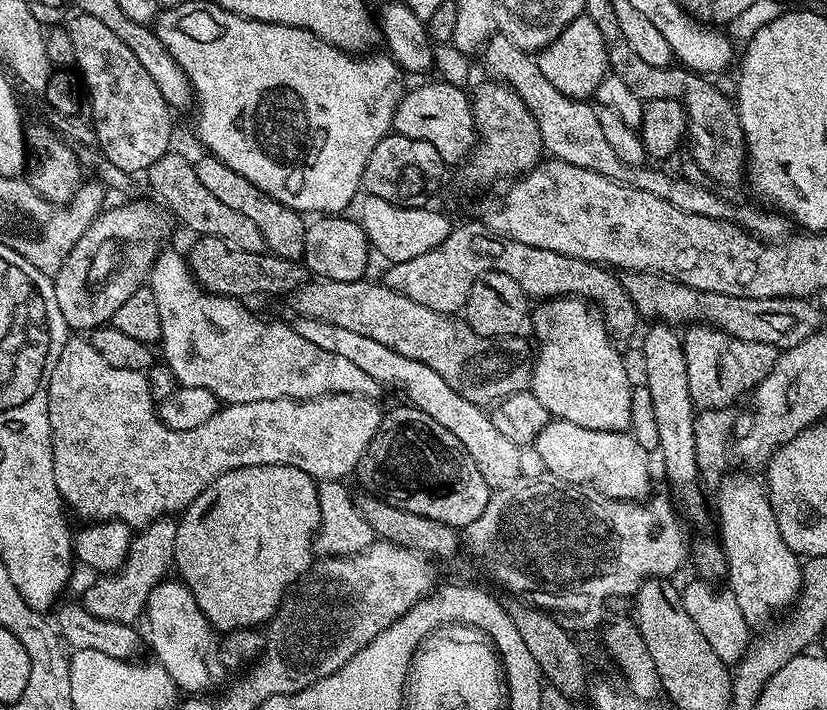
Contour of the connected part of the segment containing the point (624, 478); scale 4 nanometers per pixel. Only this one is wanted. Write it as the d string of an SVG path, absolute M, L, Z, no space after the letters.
M552 418L537 434L534 450L544 463L543 471L547 475L593 488L615 500L640 502L649 495L648 487L652 484L652 472L648 469L650 454L642 450L631 431L590 430L586 426L574 426L574 422Z

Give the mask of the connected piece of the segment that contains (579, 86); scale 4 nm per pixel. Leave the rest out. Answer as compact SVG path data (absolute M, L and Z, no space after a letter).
M586 14L574 18L574 22L570 22L570 26L566 26L566 30L562 30L562 34L558 34L554 42L550 42L550 46L541 48L536 61L538 70L546 74L546 79L555 89L576 100L587 101L595 97L598 86L610 72L606 42L598 26L594 26L594 22Z

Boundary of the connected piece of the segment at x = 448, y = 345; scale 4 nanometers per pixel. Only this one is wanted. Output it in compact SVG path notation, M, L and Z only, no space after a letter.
M365 278L354 282L334 282L313 279L305 283L304 287L297 288L291 297L293 313L296 316L309 316L322 322L334 322L334 326L355 330L365 338L374 338L374 342L382 342L382 346L390 346L390 350L406 358L414 358L414 362L422 362L422 366L430 366L434 374L440 374L446 380L450 390L458 390L462 398L481 406L492 406L516 392L525 391L531 385L534 352L531 347L528 349L527 342L522 338L523 335L483 336L475 332L463 318L457 318L446 312L426 310L426 306L418 306L418 302L410 302L410 298L390 290L383 282L371 284L370 280Z

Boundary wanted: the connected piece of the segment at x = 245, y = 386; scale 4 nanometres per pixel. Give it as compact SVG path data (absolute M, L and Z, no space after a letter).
M161 251L148 273L147 287L154 294L158 315L162 317L162 334L159 343L164 344L163 363L174 374L179 387L201 387L210 390L224 404L262 402L263 400L313 400L319 396L350 394L351 396L379 397L381 385L370 374L358 370L354 362L329 354L326 350L306 342L302 334L294 331L291 323L274 324L259 320L248 308L243 308L239 299L231 296L215 296L201 288L187 259L176 252Z

